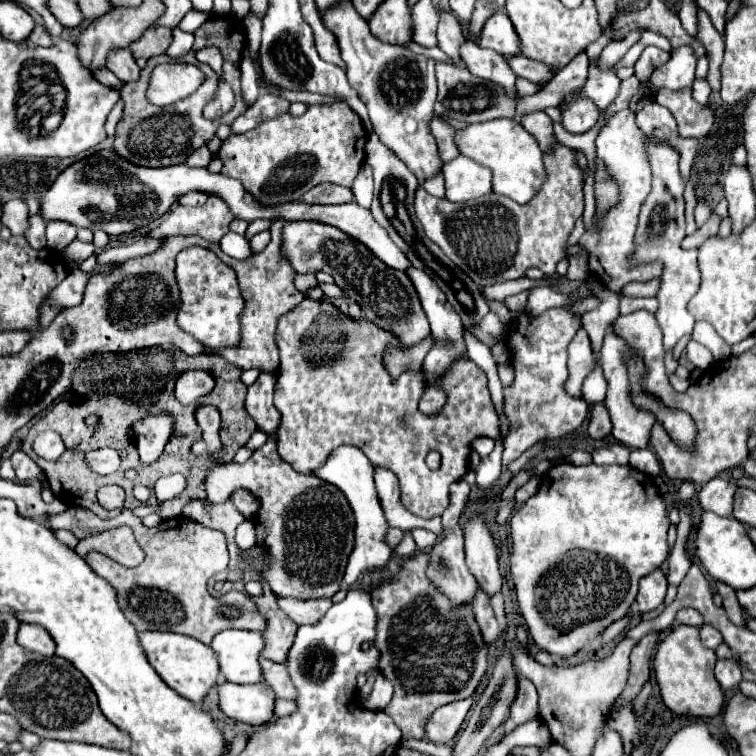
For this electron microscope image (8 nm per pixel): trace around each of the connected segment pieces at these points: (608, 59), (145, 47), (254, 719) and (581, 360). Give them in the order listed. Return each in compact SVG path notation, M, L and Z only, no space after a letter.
M634 29L634 31L630 31L630 33L626 35L624 41L620 41L620 43L612 41L610 45L606 45L604 51L600 53L600 67L608 67L608 65L618 63L618 61L624 57L624 53L640 39L640 35L642 35L642 31L640 31L640 29Z
M158 27L158 29L148 29L138 41L130 45L132 55L138 57L154 57L154 55L164 55L168 45L172 43L172 29L168 27Z
M222 683L218 685L218 693L220 709L236 721L260 727L270 723L274 717L276 693L272 693L272 687L268 687L268 683L254 685Z
M580 329L578 335L572 339L568 353L570 353L570 357L568 357L570 377L566 381L566 391L572 397L580 397L580 383L584 383L584 377L588 377L588 373L594 369L592 345L590 345L590 339L584 333L584 329Z

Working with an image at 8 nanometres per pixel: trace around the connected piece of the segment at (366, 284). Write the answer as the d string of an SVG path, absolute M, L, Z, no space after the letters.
M292 221L284 227L282 235L284 253L296 273L330 273L336 285L342 291L348 291L350 301L356 301L360 305L366 321L388 329L406 347L412 347L430 335L430 325L424 317L424 309L412 281L408 281L404 271L386 267L360 241L352 239L332 225L318 221Z

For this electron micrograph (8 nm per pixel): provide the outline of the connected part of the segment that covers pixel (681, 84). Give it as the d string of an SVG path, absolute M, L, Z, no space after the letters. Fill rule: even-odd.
M682 45L672 49L670 61L660 65L652 73L650 83L666 89L684 89L692 85L694 69L696 69L696 55L690 45Z

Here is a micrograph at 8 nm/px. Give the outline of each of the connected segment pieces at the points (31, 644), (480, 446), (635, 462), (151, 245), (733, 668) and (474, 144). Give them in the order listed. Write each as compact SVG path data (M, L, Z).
M22 623L20 625L20 631L18 631L18 643L28 649L28 651L34 651L34 653L40 653L44 657L52 657L54 655L54 649L56 649L56 643L52 641L50 633L38 625L28 625L28 623Z
M478 437L478 439L474 439L474 441L472 441L472 447L474 447L482 457L486 457L486 455L488 455L488 453L492 453L492 449L494 449L494 439Z
M650 447L648 449L640 449L640 451L632 451L630 465L636 467L636 469L640 469L640 471L650 473L652 477L660 475L660 461L658 461L656 453Z
M136 237L134 241L130 241L128 245L122 247L106 247L100 253L100 263L110 263L110 261L128 261L134 257L144 257L150 255L154 251L158 251L160 247L164 247L166 239L152 239L152 237Z
M718 659L716 663L716 679L724 691L732 691L742 681L740 665L734 659Z
M514 119L486 121L470 125L468 129L456 131L456 145L462 155L474 159L476 163L492 169L492 189L498 195L506 195L516 203L528 203L544 185L546 173L542 163L542 151L536 139Z

